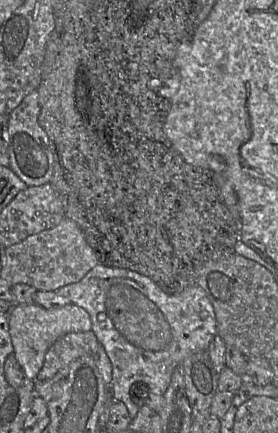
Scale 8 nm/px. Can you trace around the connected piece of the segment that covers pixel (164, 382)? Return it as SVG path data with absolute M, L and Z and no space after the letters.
M96 264L80 281L55 290L56 294L68 298L71 303L83 308L90 315L92 331L104 347L112 365L110 395L114 400L127 403L130 391L148 391L163 395L170 385L174 370L181 367L189 356L208 350L218 334L214 307L206 292L193 284L176 294L164 292L151 278L137 272L109 268Z

